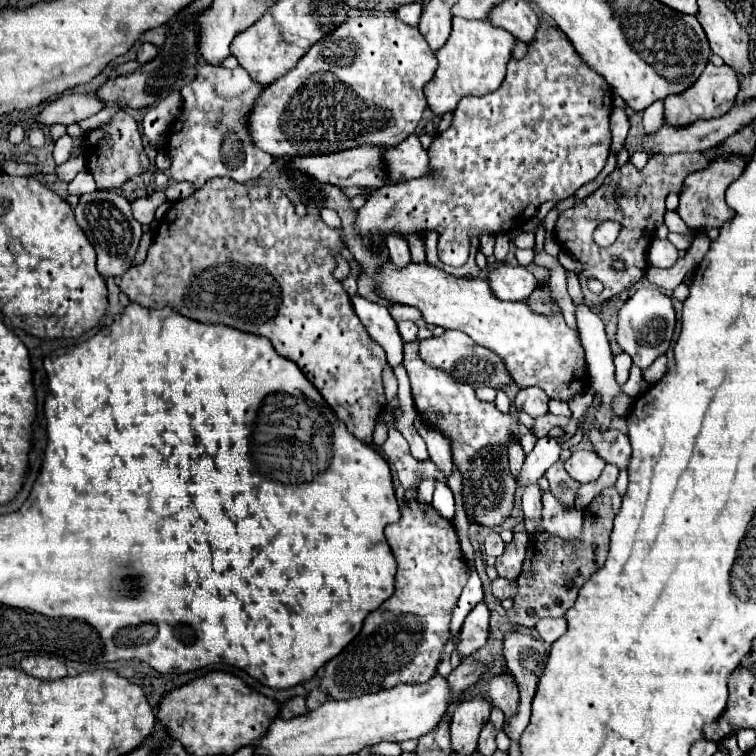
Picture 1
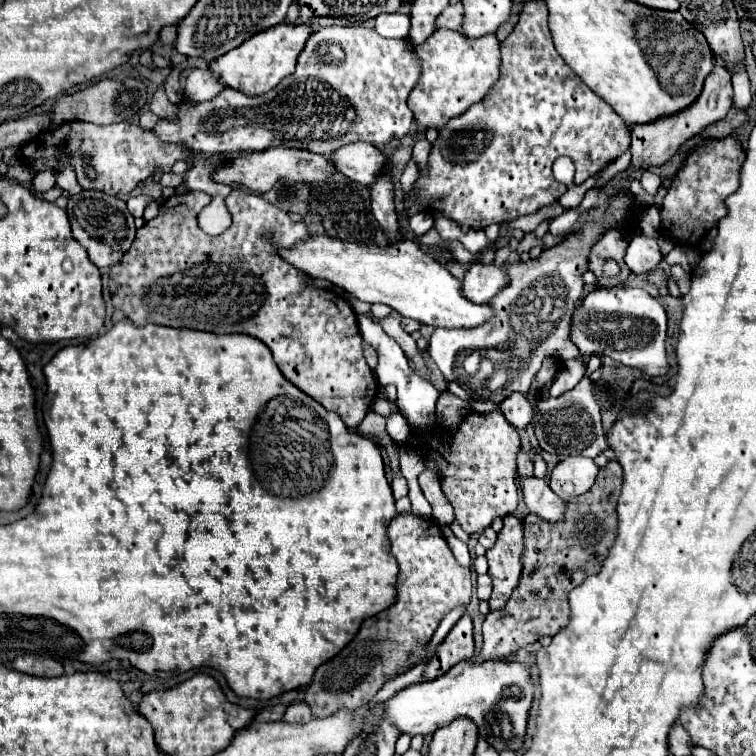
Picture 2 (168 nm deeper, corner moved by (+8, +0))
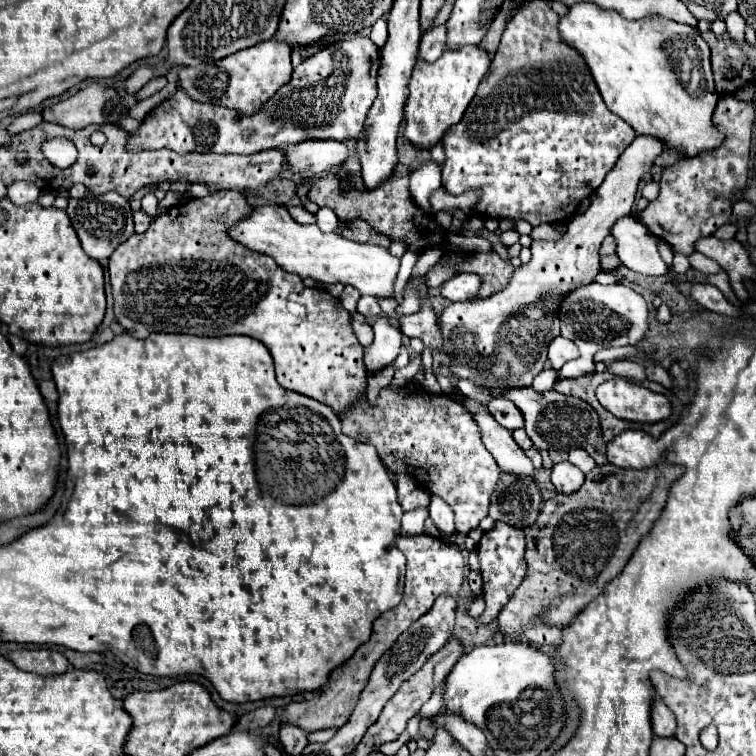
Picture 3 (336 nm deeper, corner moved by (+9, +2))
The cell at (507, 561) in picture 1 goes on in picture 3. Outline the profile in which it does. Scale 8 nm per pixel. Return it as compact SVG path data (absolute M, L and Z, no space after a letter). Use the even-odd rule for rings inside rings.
M495 522L493 530L485 532L483 538L479 540L477 556L481 562L481 576L483 576L483 598L487 602L485 612L481 614L479 622L489 624L497 618L499 610L511 600L513 590L519 588L519 584L525 578L525 536L521 528L509 526L505 522Z

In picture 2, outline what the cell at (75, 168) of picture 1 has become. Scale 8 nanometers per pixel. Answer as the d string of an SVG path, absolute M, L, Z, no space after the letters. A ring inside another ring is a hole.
M46 170L46 172L38 172L32 180L32 192L34 194L42 194L44 190L50 190L54 188L56 184L56 174L52 174L52 170Z

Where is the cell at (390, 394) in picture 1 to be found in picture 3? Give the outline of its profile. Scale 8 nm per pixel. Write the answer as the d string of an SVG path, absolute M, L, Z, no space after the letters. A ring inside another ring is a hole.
M353 314L353 318L351 318L353 330L355 330L355 334L357 334L359 344L361 344L363 348L367 348L367 346L373 342L373 330L371 330L371 326L365 324L363 320L365 320L365 318L363 318L361 314Z

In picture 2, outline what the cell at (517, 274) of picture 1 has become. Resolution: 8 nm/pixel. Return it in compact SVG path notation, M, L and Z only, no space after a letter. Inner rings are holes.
M474 262L462 280L462 292L464 298L476 304L484 304L504 288L504 282L508 282L504 268L494 264Z

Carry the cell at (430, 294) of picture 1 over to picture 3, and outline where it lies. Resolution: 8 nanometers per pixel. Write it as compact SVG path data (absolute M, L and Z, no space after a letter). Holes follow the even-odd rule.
M255 206L255 212L239 222L237 226L231 228L229 236L237 242L241 242L243 246L247 246L253 252L263 252L267 256L273 256L273 260L285 270L285 272L293 272L299 274L301 278L315 278L323 284L337 284L341 282L343 286L353 286L357 288L361 294L371 294L375 298L395 298L395 280L397 280L397 272L399 272L399 258L393 256L387 248L381 248L377 244L359 244L359 242L351 242L343 236L339 236L337 232L329 232L323 234L319 230L317 224L299 224L295 222L285 206Z

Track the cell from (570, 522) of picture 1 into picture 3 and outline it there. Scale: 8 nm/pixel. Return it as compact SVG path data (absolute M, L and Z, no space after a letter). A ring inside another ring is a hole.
M455 390L455 400L463 400L467 410L475 412L475 420L479 424L479 430L481 430L481 436L483 436L483 444L493 454L493 458L497 460L497 464L499 464L499 468L503 472L515 474L515 476L533 476L535 468L533 468L531 460L515 444L511 432L507 428L499 426L483 404L479 404L477 400L461 396L459 390Z

